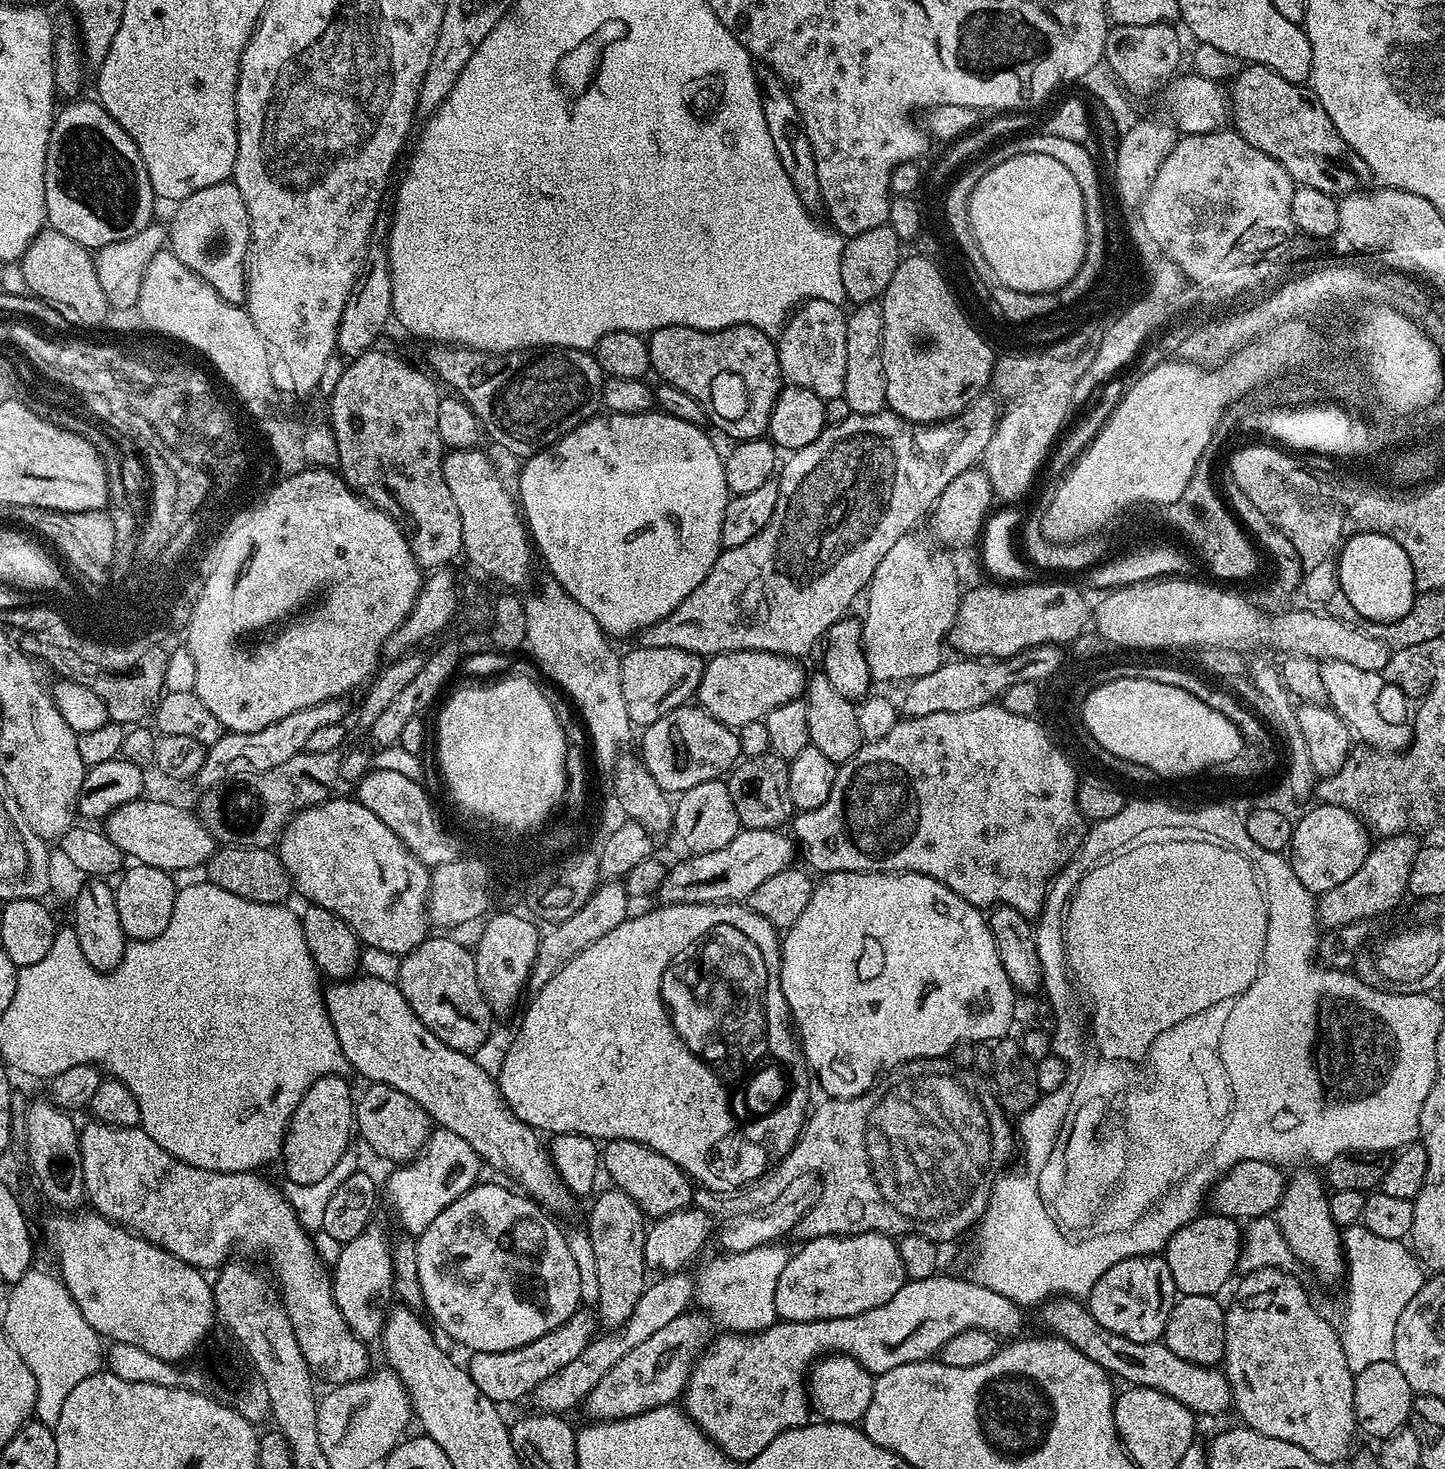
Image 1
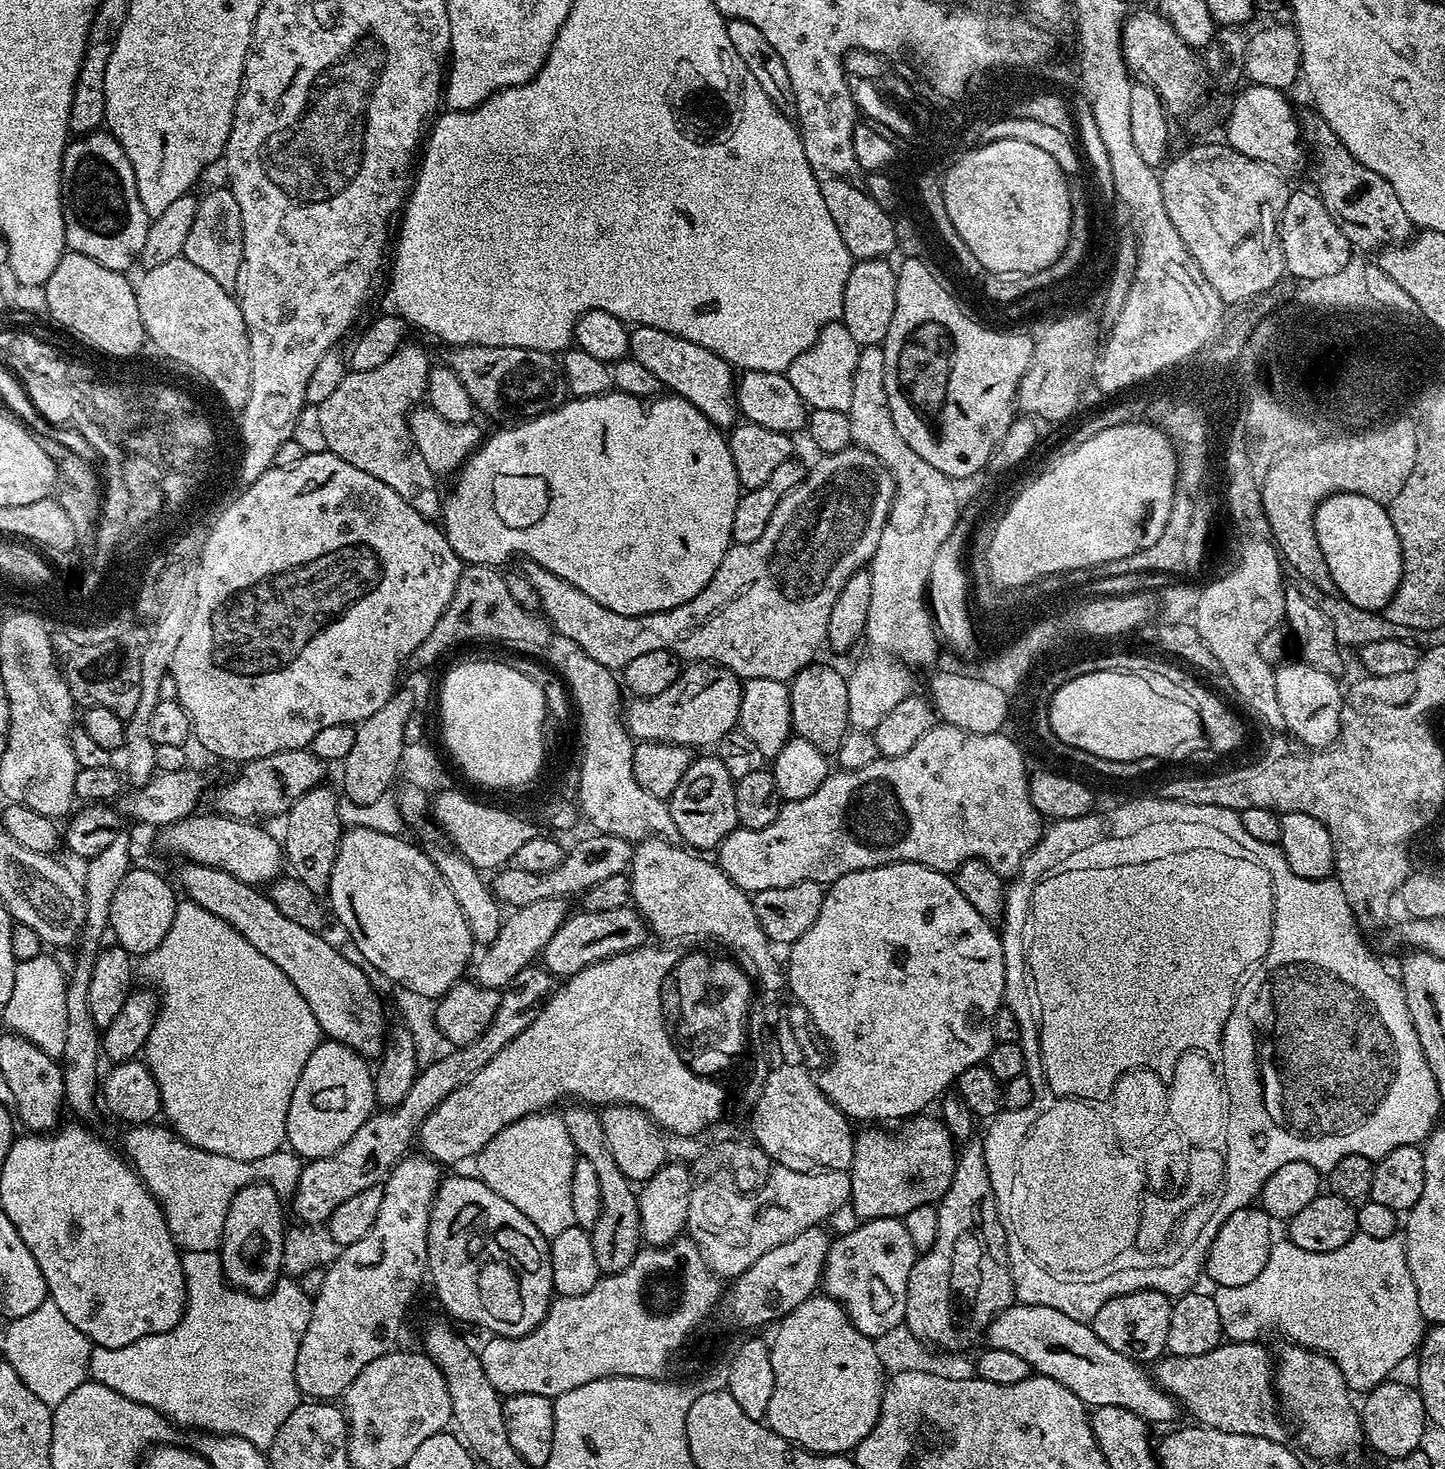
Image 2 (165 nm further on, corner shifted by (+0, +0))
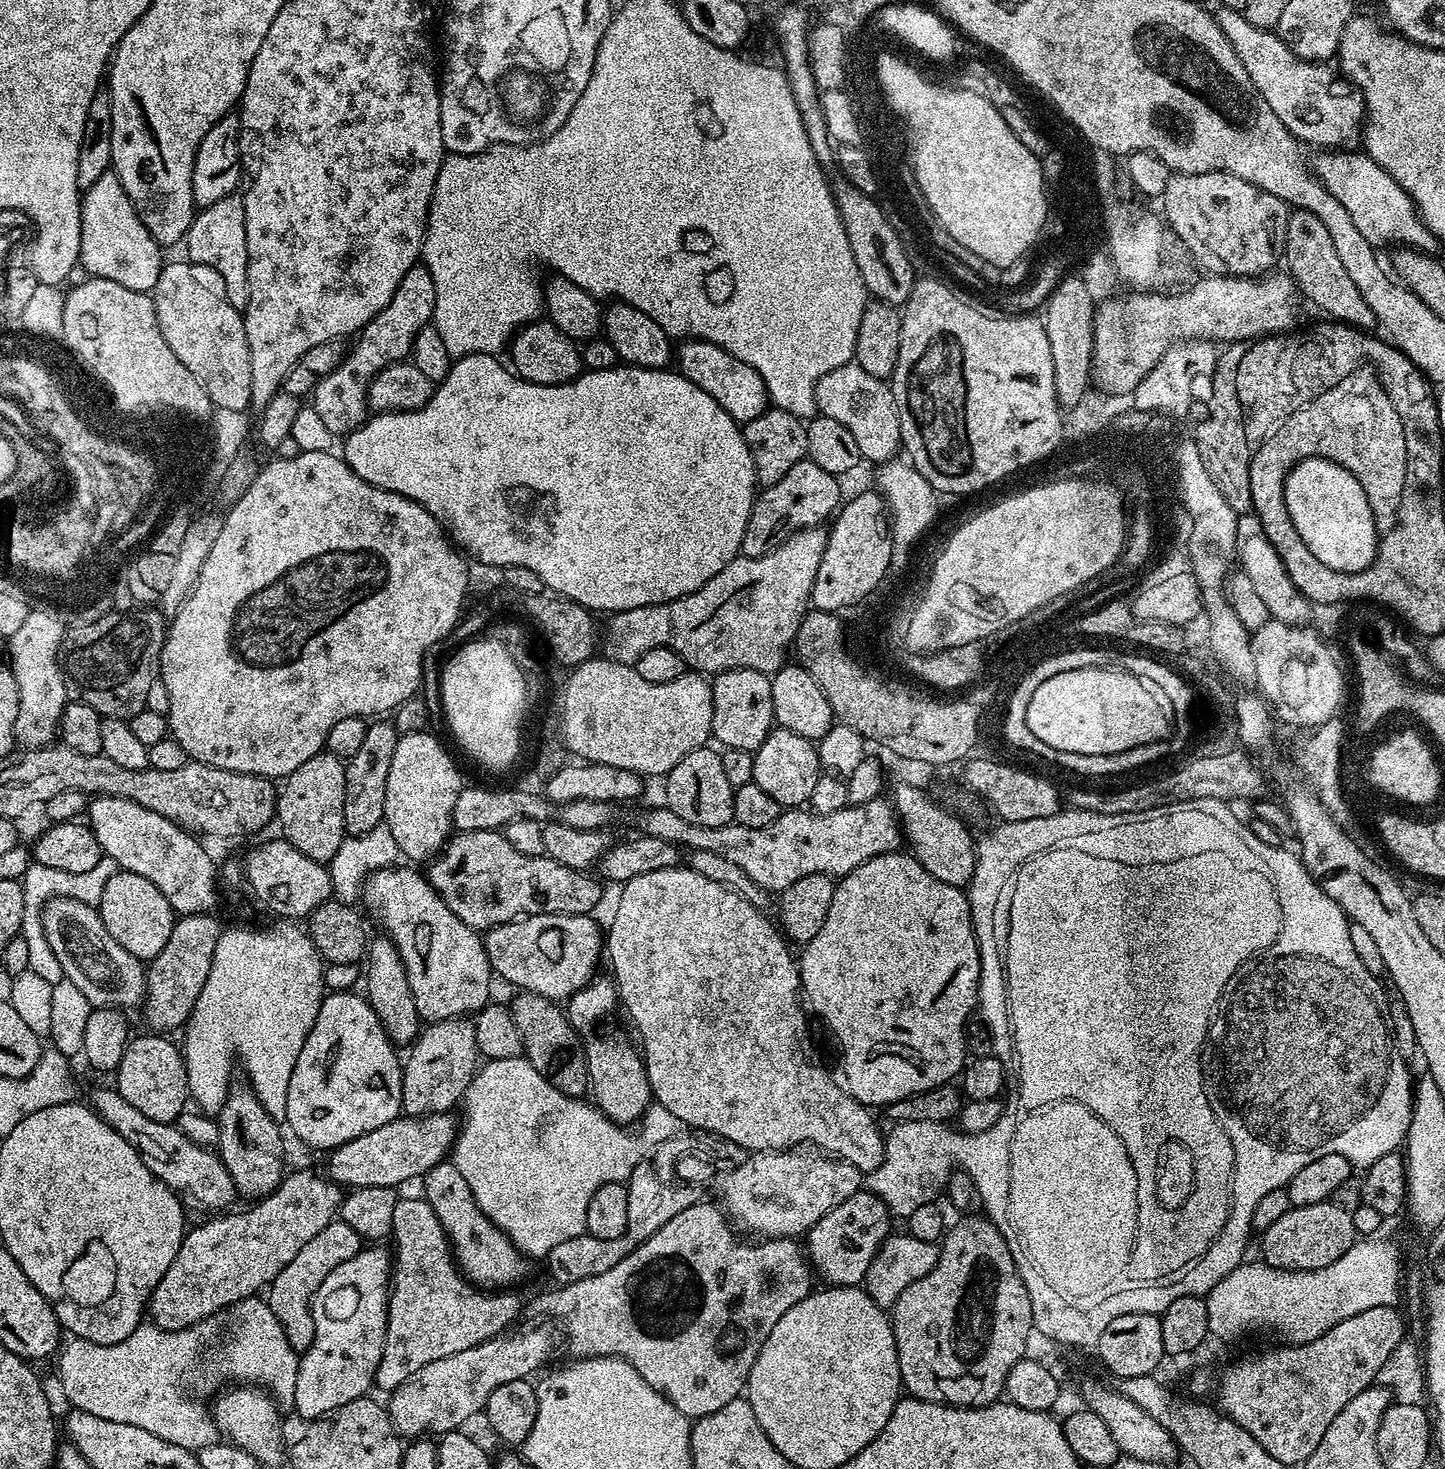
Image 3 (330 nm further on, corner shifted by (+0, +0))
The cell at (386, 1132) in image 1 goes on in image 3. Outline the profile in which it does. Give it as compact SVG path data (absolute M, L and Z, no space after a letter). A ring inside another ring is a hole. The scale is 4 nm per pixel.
M387 934L379 935L374 937L373 940L371 937L366 944L366 965L368 964L368 969L364 972L365 989L363 988L363 991L366 993L369 1006L378 1014L378 1018L382 1022L386 1034L392 1039L392 1043L397 1046L403 1046L403 1044L408 1046L420 1035L422 1021L418 1014L418 1006L414 1006L414 994L410 990L410 978L406 978L406 966L402 962L392 939Z

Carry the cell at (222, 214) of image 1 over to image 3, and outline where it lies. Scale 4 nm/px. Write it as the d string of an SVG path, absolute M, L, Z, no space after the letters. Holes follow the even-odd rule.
M233 194L214 202L214 206L199 209L193 215L192 224L188 228L186 245L187 259L193 265L220 275L224 283L222 294L230 302L230 306L243 309L250 298L250 282L248 281L248 251L246 250L246 214L244 213L243 195Z

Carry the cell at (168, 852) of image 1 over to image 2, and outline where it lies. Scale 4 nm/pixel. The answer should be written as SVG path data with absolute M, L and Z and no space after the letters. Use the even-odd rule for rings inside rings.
M193 814L174 821L159 833L161 846L172 852L181 852L185 861L217 868L253 886L267 885L281 875L280 863L283 865L286 857L277 837L275 840L266 829L259 828L259 823L211 815Z

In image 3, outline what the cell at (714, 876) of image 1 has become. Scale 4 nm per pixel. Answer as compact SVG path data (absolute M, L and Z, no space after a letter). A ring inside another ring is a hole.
M538 914L522 916L509 924L495 924L482 936L493 973L499 979L501 976L506 983L513 984L513 989L542 994L542 998L550 998L557 1002L567 1001L569 996L592 983L597 975L596 963L602 960L602 928L592 919L591 915Z

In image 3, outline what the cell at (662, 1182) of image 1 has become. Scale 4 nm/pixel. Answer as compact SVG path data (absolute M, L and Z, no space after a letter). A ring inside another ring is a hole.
M593 979L591 984L568 997L566 1015L584 1045L591 1099L615 1124L632 1126L653 1103L652 1087L644 1069L644 1057L637 1045L628 1041L622 1029L608 1025L608 1012L618 1008L618 989L611 979L600 979Z

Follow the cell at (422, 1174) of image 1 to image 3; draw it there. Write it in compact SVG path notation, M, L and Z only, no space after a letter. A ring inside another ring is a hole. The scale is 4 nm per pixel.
M364 1246L361 1247L360 1253L354 1258L350 1258L346 1262L342 1262L338 1266L334 1266L334 1270L330 1270L330 1274L326 1274L326 1278L322 1282L322 1286L318 1286L318 1290L312 1296L310 1305L310 1325L312 1324L312 1341L308 1344L308 1349L302 1352L300 1356L300 1365L298 1366L298 1382L294 1386L294 1411L300 1416L305 1416L305 1421L311 1422L319 1420L320 1417L328 1415L330 1412L337 1412L342 1406L346 1406L346 1402L354 1402L360 1396L365 1395L373 1387L376 1371L378 1370L378 1362L382 1362L382 1346L386 1342L386 1326L388 1325L388 1293L392 1282L392 1269L394 1267L393 1257L384 1246Z

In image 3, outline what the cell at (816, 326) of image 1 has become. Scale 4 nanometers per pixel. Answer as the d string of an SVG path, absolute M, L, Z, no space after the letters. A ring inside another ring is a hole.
M849 362L830 370L830 374L816 383L814 398L819 415L834 418L834 422L842 422L842 426L850 430L865 461L883 462L893 459L896 451L901 451L898 406L894 402L891 383L874 378L874 374L866 374L866 370Z

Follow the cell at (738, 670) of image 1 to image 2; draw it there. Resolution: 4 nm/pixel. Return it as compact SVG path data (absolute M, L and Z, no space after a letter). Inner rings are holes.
M692 662L662 694L629 699L626 727L637 741L657 740L663 744L708 744L715 746L740 719L742 681L730 669L711 662Z

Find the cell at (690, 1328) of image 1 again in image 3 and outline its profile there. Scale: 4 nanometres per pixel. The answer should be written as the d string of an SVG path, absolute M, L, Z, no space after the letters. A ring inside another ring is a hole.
M867 1190L858 1191L850 1198L846 1198L846 1202L834 1206L834 1210L830 1210L830 1214L822 1217L806 1233L806 1255L814 1269L815 1275L819 1279L821 1276L824 1282L832 1286L863 1285L864 1275L868 1273L874 1254L878 1254L878 1250L893 1231L892 1223L894 1223L894 1217L882 1202L882 1198L878 1198L873 1192Z

